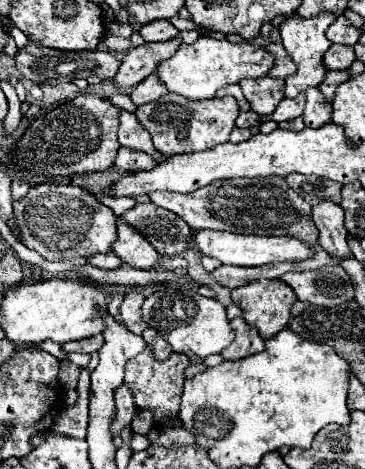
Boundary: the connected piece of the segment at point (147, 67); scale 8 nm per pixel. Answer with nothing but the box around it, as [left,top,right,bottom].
[113,39,181,89]

